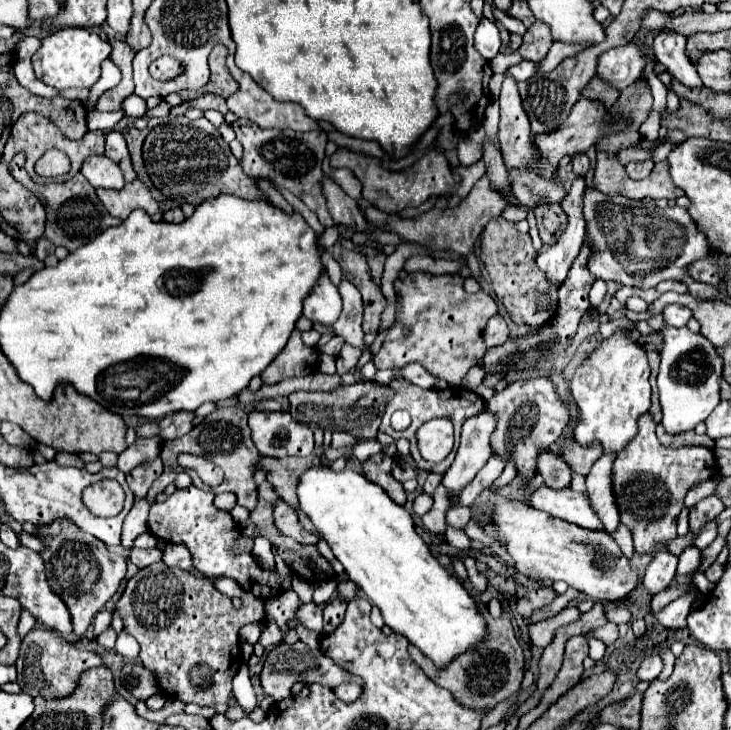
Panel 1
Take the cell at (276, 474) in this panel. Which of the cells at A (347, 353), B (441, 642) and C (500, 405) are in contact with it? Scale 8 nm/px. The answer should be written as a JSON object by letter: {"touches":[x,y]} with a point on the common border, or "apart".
{"A":"apart","B":{"touches":[299,503]},"C":"apart"}

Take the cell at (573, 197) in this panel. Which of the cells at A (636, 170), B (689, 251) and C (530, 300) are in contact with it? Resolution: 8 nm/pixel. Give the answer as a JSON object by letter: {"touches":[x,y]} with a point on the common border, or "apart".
{"A":"apart","B":{"touches":[583,215]},"C":{"touches":[544,272]}}

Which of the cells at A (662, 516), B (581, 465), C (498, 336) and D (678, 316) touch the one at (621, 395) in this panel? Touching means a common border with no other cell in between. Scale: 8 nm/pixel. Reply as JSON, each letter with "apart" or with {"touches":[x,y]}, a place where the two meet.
{"A":{"touches":[636,432]},"B":{"touches":[587,444]},"C":"apart","D":"apart"}

